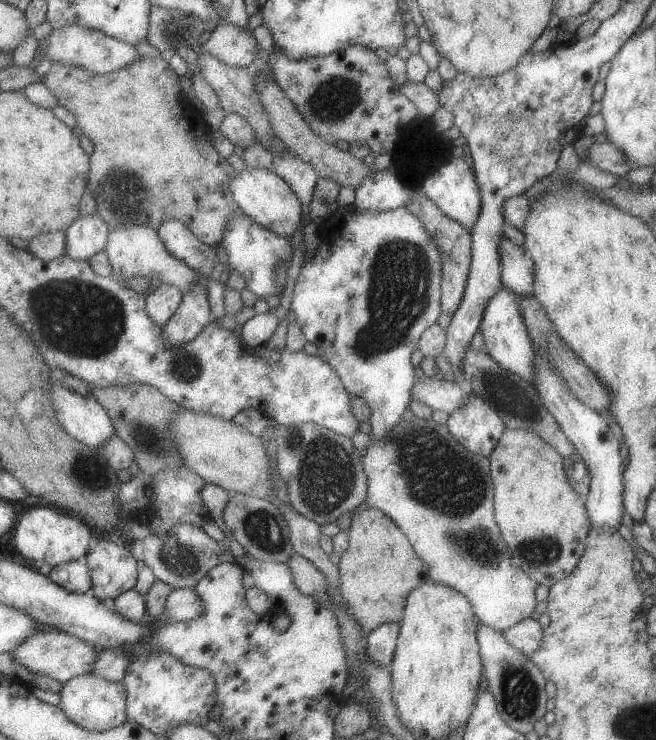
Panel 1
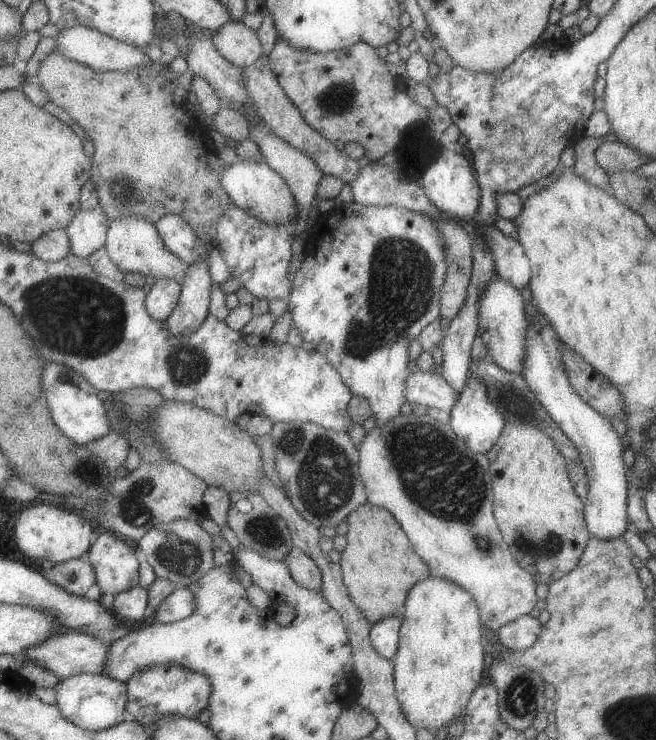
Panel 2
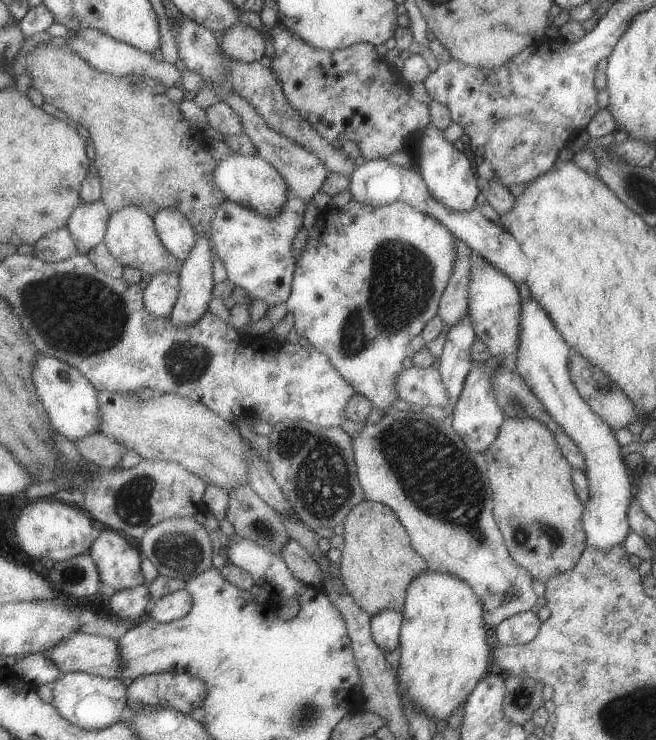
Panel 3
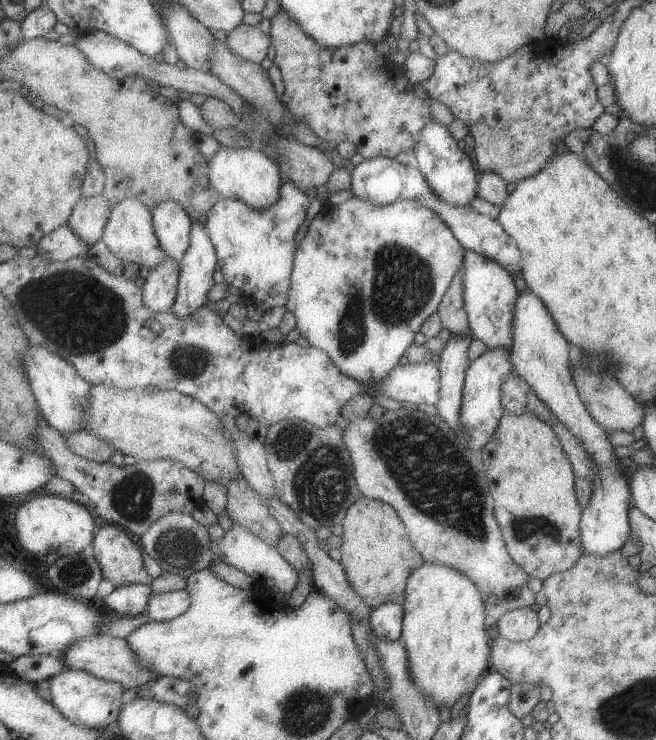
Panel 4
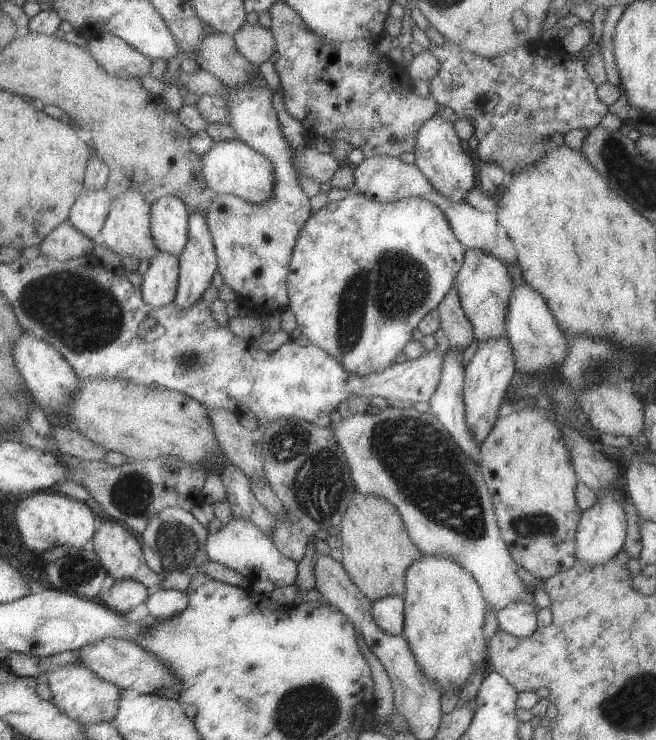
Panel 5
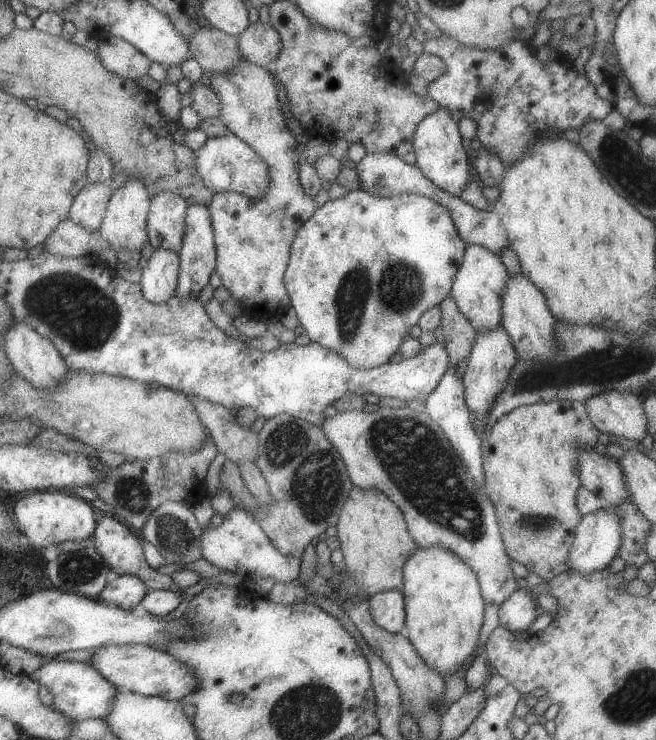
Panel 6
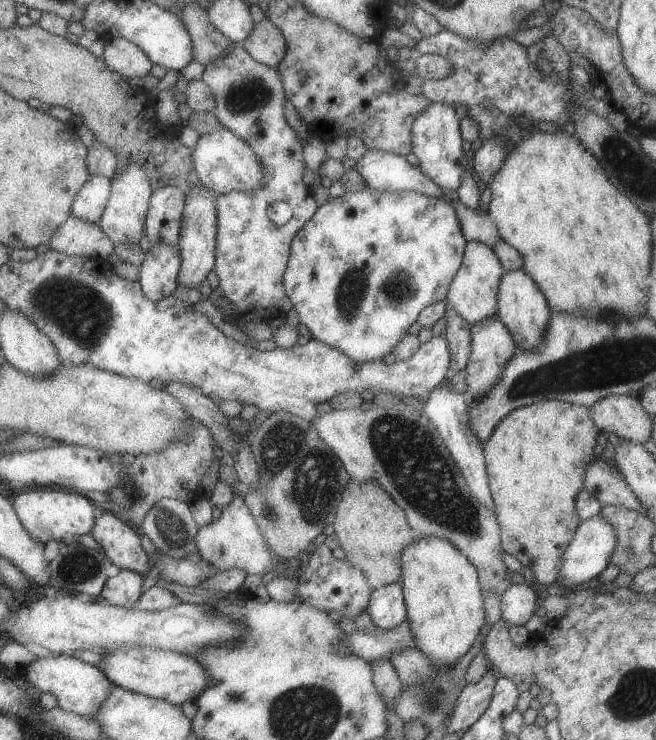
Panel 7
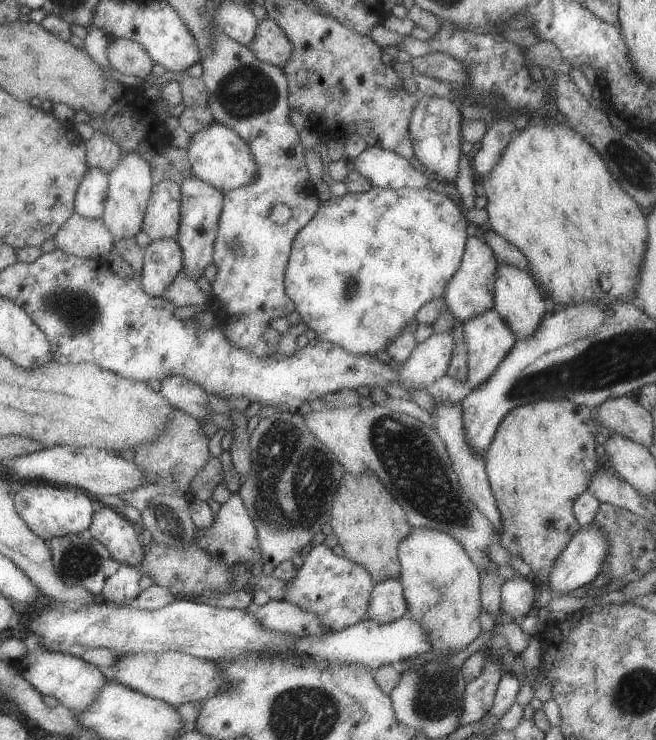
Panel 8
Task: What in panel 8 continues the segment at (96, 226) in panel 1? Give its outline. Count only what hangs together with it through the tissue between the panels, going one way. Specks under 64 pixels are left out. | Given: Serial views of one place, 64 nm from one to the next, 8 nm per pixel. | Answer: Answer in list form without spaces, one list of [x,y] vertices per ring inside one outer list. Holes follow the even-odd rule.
[[[87,168],[83,180],[77,186],[73,210],[77,216],[95,220],[103,216],[109,190],[109,176],[101,168]]]

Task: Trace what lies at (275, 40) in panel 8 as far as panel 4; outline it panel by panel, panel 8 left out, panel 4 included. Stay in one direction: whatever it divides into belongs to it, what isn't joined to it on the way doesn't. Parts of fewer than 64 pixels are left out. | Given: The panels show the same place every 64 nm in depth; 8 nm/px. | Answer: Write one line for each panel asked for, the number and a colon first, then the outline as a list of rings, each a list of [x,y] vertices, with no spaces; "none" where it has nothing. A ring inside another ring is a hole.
4: [[[239,24],[229,34],[225,34],[223,42],[235,56],[241,56],[253,64],[261,64],[269,46],[269,38],[259,30],[259,26],[253,28],[245,24]]]
5: [[[243,24],[231,38],[235,42],[237,52],[257,68],[267,62],[275,52],[275,40],[271,30],[265,30],[259,24]]]
6: [[[259,20],[255,24],[249,24],[239,36],[237,36],[239,52],[243,60],[269,68],[277,60],[281,52],[279,34],[271,24],[261,24]]]
7: [[[265,16],[263,20],[255,22],[249,36],[239,42],[239,46],[259,64],[275,68],[285,56],[285,38],[281,30]]]

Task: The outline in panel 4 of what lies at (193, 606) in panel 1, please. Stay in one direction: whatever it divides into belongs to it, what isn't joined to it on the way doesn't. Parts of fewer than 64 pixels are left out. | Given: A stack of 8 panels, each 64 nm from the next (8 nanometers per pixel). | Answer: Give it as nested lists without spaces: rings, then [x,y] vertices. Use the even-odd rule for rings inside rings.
[[[183,588],[181,592],[167,592],[167,594],[151,596],[145,614],[151,618],[151,622],[169,622],[185,614],[189,606],[191,606],[191,596]]]

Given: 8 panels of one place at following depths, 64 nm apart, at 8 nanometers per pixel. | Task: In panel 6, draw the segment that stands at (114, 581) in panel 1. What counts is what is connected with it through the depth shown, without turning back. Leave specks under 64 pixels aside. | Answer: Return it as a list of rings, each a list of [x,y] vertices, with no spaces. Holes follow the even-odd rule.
[[[101,514],[101,518],[97,520],[97,528],[93,532],[93,540],[95,540],[95,550],[101,554],[105,566],[109,570],[115,570],[119,576],[137,576],[147,588],[149,592],[151,590],[175,590],[179,594],[183,594],[185,590],[179,590],[177,586],[173,586],[173,580],[171,576],[163,576],[163,574],[157,574],[149,564],[147,560],[143,558],[143,548],[141,548],[141,542],[135,534],[129,532],[129,526],[121,524],[115,516],[111,514]]]

